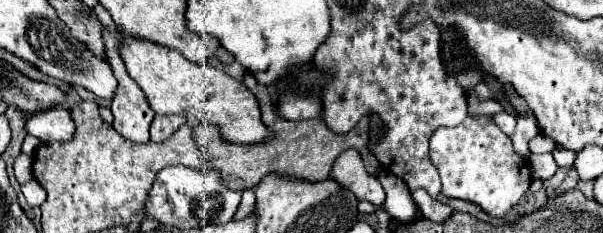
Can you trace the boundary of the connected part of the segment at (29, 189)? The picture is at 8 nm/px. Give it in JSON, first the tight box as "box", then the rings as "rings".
{"box":[22,181,47,207],"rings":[[[30,181],[30,183],[22,185],[22,193],[24,193],[27,203],[32,207],[36,207],[38,203],[42,203],[47,198],[44,187],[40,187],[38,181]]]}

